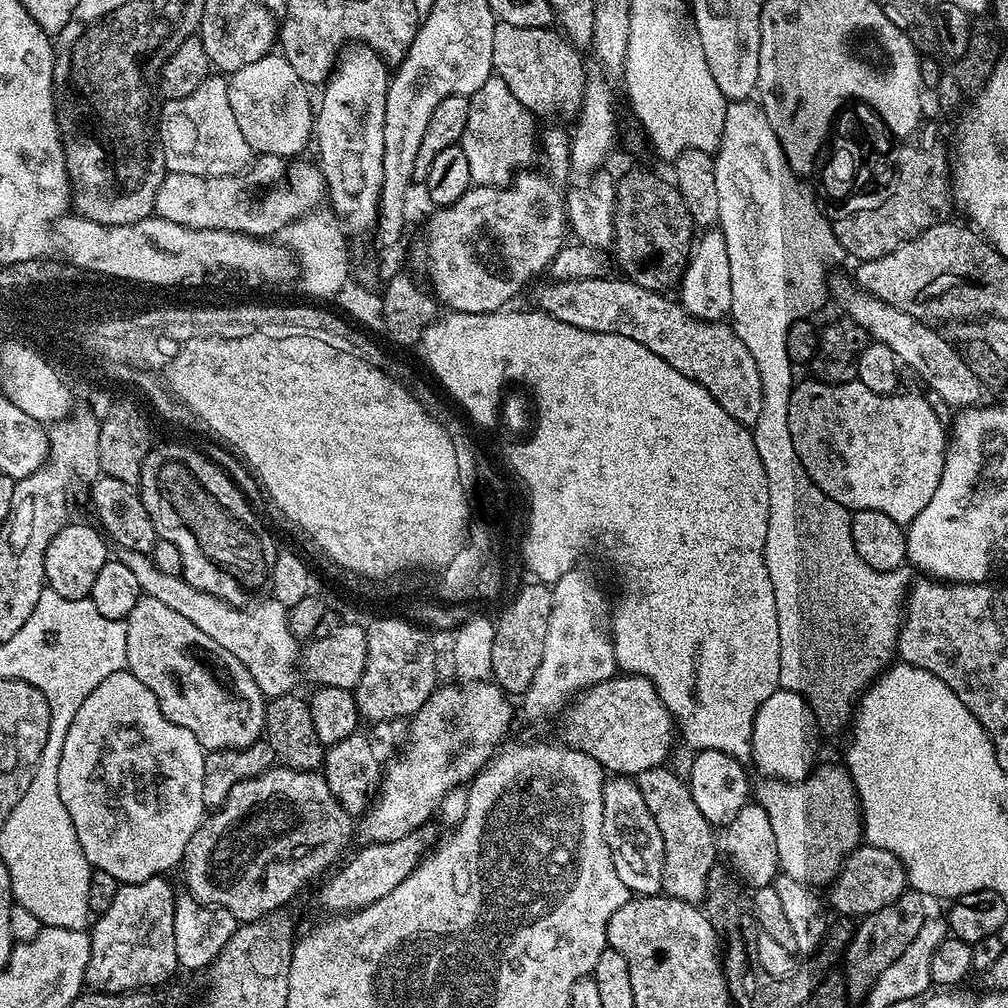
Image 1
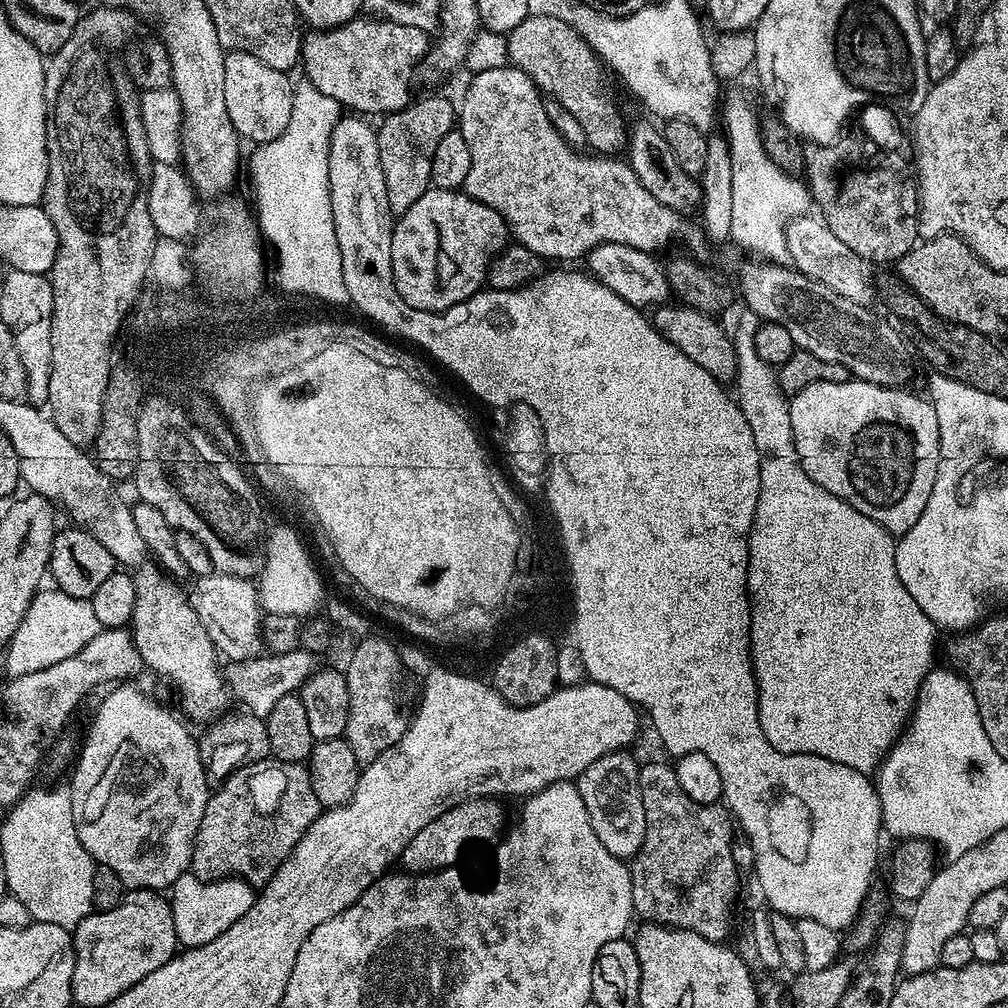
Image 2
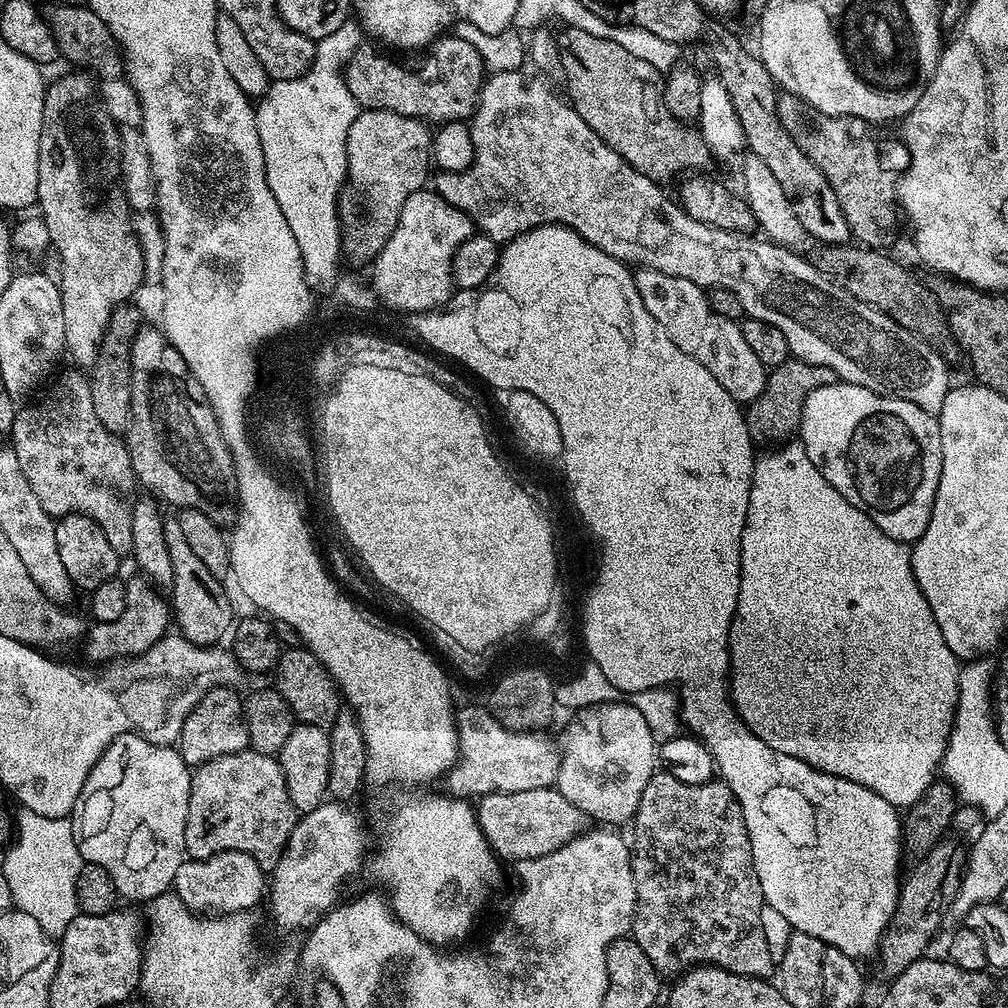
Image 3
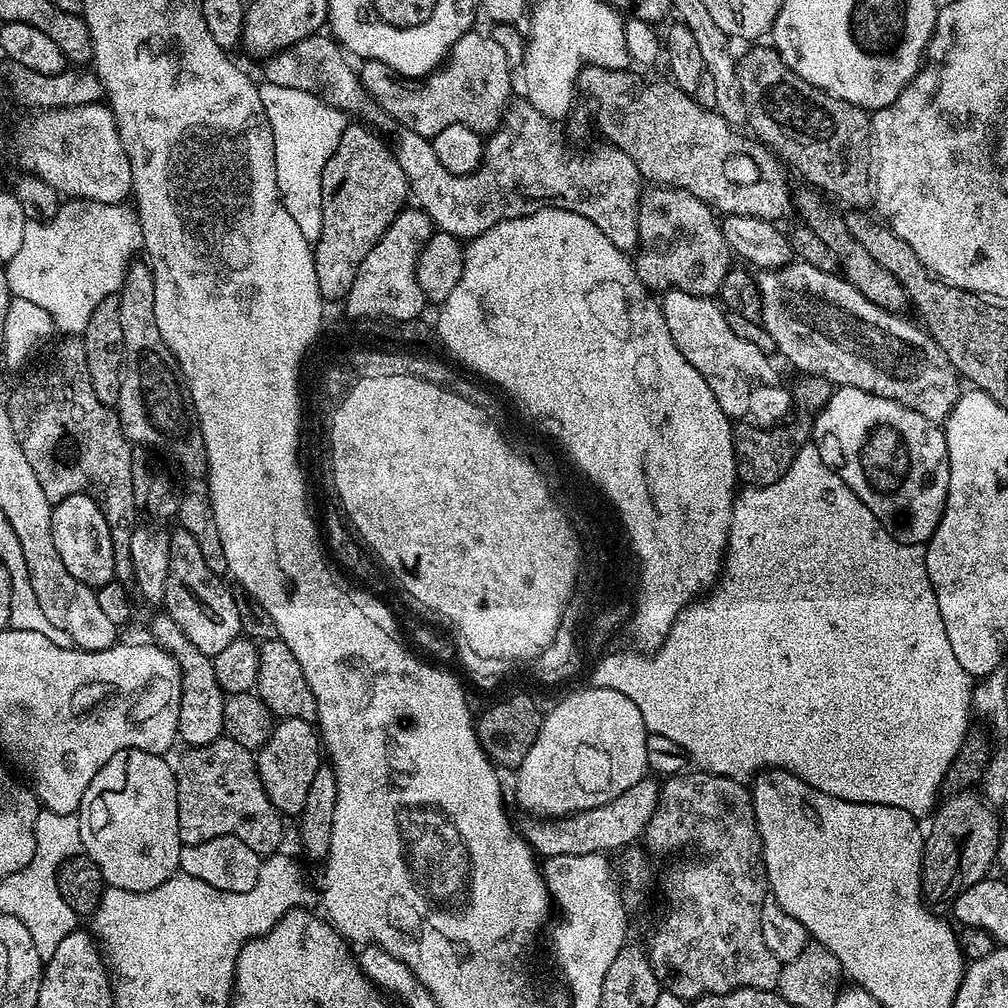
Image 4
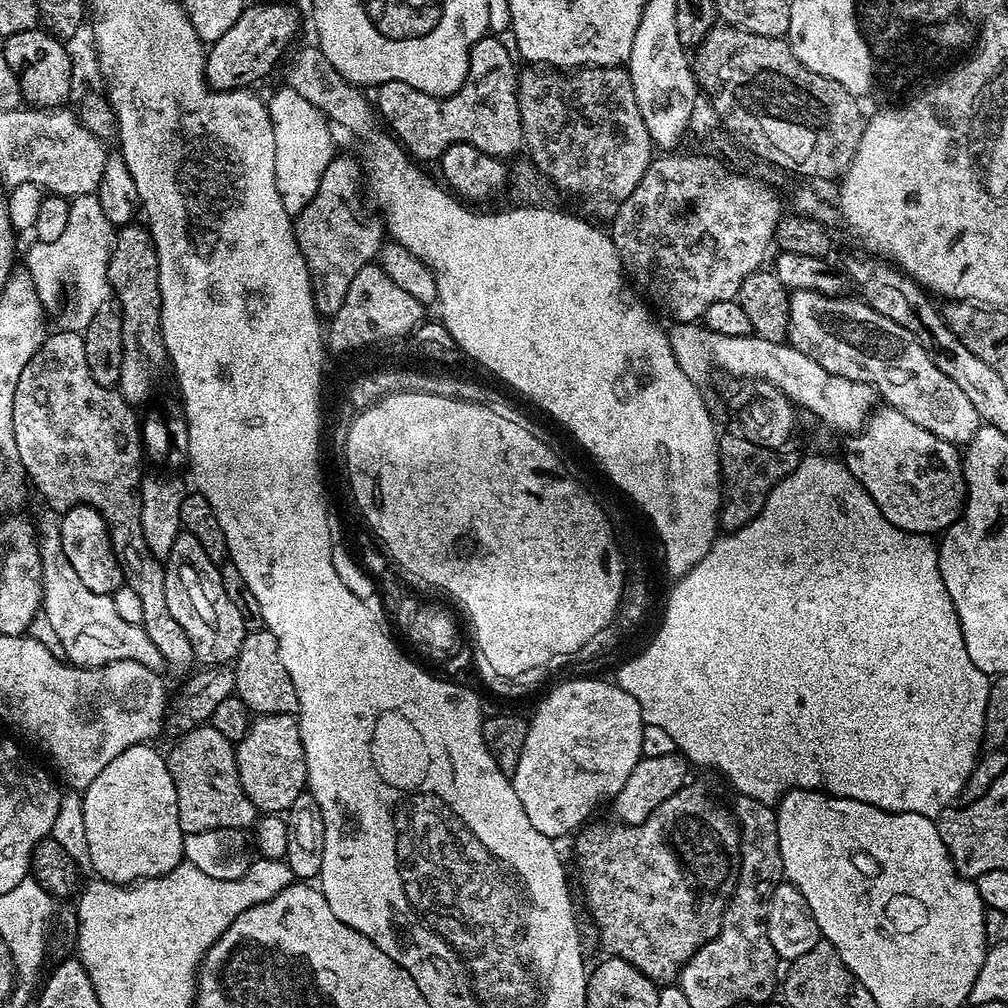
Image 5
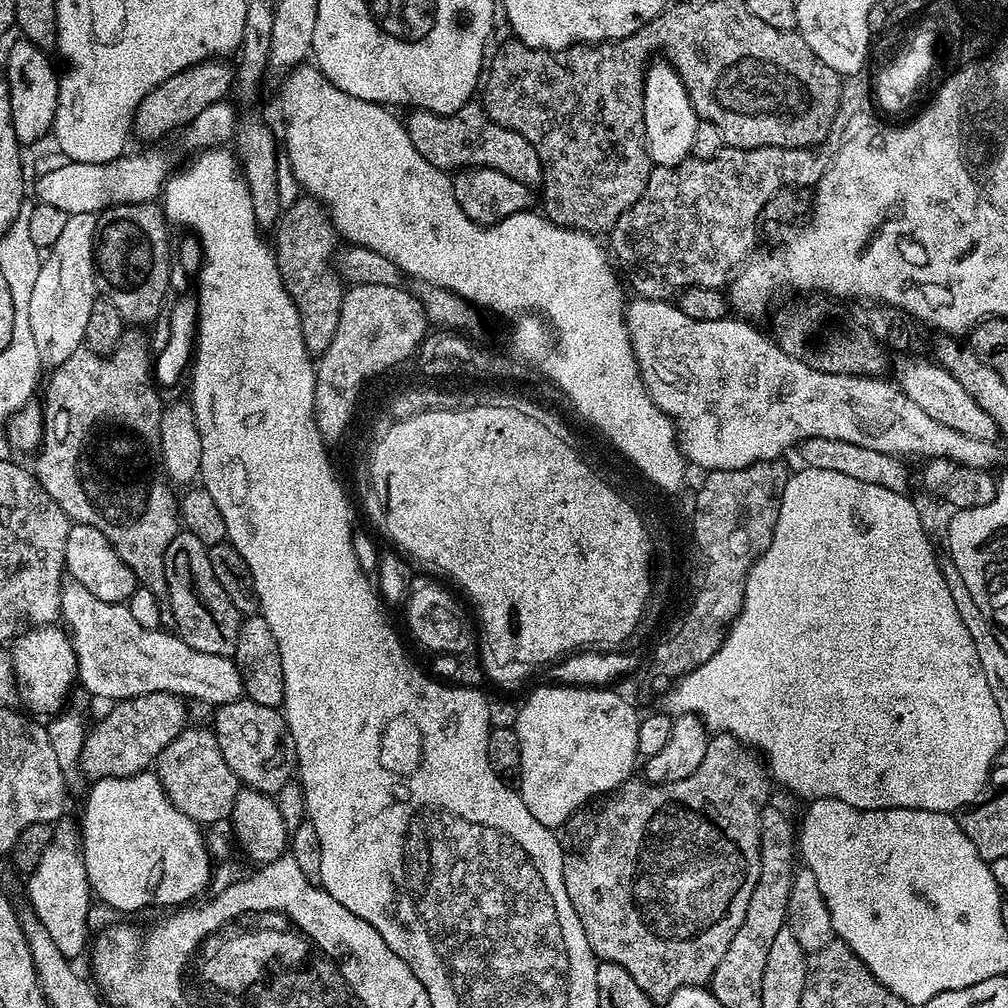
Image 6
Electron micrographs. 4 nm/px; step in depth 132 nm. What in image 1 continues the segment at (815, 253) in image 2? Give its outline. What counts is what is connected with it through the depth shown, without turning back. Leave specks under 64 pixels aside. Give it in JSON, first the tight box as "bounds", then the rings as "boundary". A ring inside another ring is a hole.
{"bounds":[845,293,989,410],"boundary":[[[868,293],[855,295],[849,298],[845,315],[862,326],[873,341],[886,344],[899,363],[901,360],[910,371],[917,372],[933,397],[941,396],[952,410],[975,408],[989,399],[988,389],[984,387],[978,374],[970,370],[961,349],[955,348],[942,333],[935,332],[931,323],[914,318],[906,314],[906,310],[898,310],[898,306],[890,306]]]}

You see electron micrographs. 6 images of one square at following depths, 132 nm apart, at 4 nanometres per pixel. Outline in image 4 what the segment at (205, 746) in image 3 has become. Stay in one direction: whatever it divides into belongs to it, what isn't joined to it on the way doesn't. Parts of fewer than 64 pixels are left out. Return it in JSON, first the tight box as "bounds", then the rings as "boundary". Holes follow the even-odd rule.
{"bounds":[151,614,226,748],"boundary":[[[159,614],[152,620],[152,636],[151,639],[166,654],[170,654],[174,658],[174,662],[178,662],[180,667],[180,709],[178,710],[178,736],[181,741],[185,740],[185,745],[197,748],[198,746],[206,746],[210,742],[221,739],[225,735],[223,726],[223,706],[226,699],[226,693],[218,686],[218,678],[214,674],[214,666],[212,665],[212,657],[202,654],[202,650],[198,650],[198,646],[194,646],[194,642],[190,642],[190,638],[186,638],[186,634],[182,634],[182,626],[178,626],[178,622],[174,622],[174,618],[170,618],[167,614]]]}

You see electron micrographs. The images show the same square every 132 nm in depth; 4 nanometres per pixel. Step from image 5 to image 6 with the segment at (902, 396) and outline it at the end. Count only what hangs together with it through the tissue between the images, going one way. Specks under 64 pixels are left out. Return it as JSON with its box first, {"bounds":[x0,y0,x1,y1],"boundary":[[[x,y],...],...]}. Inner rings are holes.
{"bounds":[895,358,997,439],"boundary":[[[912,358],[901,359],[904,361],[896,368],[895,379],[898,381],[898,387],[913,402],[918,402],[918,406],[922,406],[922,410],[926,410],[926,414],[930,414],[934,422],[940,422],[942,426],[948,426],[950,430],[958,430],[958,434],[966,434],[970,438],[997,439],[994,418],[990,418],[990,414],[986,414],[986,410],[982,410],[982,406],[978,406],[978,402],[974,402],[974,398],[970,398],[966,390],[962,390],[958,378],[951,376],[945,368],[941,368],[931,359],[928,359],[929,361],[908,359]]]}

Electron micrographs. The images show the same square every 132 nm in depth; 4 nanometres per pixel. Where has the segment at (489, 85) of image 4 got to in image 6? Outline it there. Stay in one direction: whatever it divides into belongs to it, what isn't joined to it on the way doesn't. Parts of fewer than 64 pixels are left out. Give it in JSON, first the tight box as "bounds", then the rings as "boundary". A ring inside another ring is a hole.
{"bounds":[406,102,545,186],"boundary":[[[469,102],[462,106],[462,110],[449,116],[439,116],[425,108],[417,108],[407,114],[406,127],[410,142],[414,142],[414,150],[418,150],[418,154],[438,170],[452,174],[462,168],[493,168],[529,186],[536,186],[539,180],[541,183],[545,179],[544,165],[534,146],[530,146],[522,134],[506,130],[488,119],[479,103]]]}

